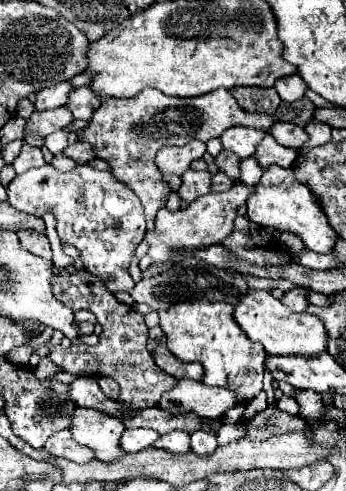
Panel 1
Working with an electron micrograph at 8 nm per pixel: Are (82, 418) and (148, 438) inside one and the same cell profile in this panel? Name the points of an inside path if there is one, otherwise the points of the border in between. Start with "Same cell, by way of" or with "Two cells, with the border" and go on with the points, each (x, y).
Two cells, with the border (126, 428), (125, 432), (122, 434), (121, 437), (121, 447), (123, 448), (123, 451), (126, 454)

